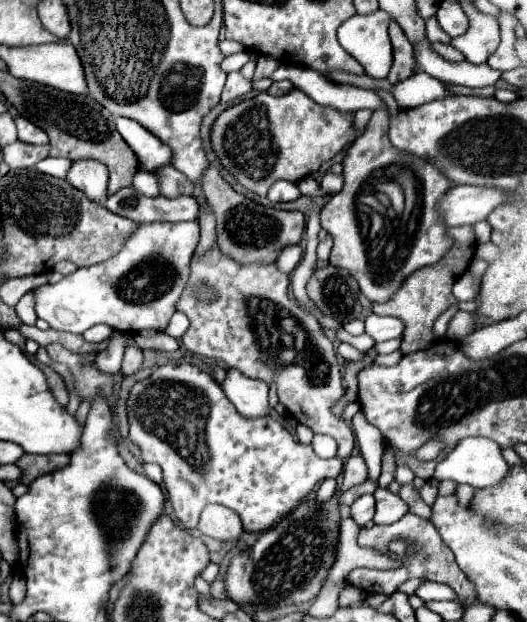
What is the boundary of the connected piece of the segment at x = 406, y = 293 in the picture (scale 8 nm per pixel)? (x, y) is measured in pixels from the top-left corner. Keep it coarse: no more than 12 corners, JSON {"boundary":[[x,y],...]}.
{"boundary":[[472,226],[448,230],[456,246],[434,266],[372,304],[404,322],[400,350],[428,348],[434,320],[456,304],[452,286],[468,272]]}

